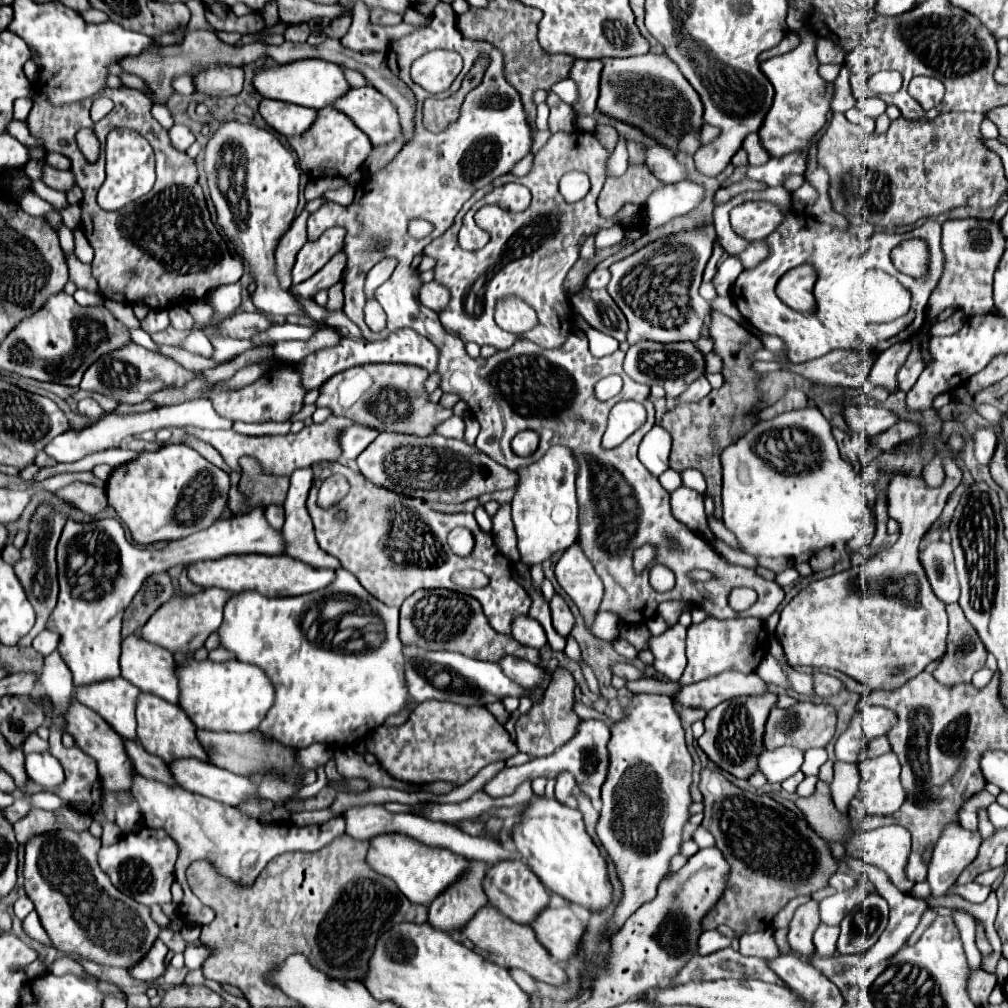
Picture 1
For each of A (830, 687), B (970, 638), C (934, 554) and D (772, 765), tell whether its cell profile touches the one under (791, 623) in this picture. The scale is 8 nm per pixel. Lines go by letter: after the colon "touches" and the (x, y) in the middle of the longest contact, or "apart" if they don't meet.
A: touches (820, 669)
B: touches (946, 635)
C: touches (929, 581)
D: apart

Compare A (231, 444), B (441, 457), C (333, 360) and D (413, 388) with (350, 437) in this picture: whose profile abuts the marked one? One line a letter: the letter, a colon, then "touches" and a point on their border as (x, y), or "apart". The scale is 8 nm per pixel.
A: touches (338, 439)
B: touches (367, 446)
C: apart
D: touches (368, 427)

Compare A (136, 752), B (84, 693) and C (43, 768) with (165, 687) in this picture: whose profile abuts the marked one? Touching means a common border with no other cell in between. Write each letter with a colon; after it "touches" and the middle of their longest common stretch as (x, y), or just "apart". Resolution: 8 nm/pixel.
A: apart
B: touches (130, 682)
C: apart

